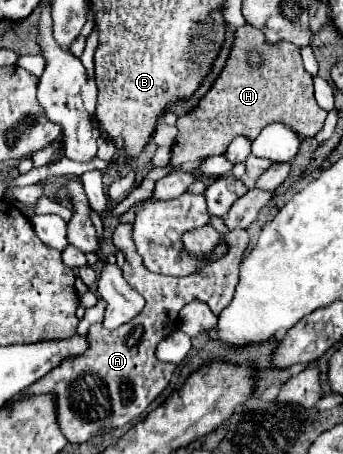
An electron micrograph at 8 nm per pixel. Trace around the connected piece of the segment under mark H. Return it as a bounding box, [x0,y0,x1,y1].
[108,25,326,217]

